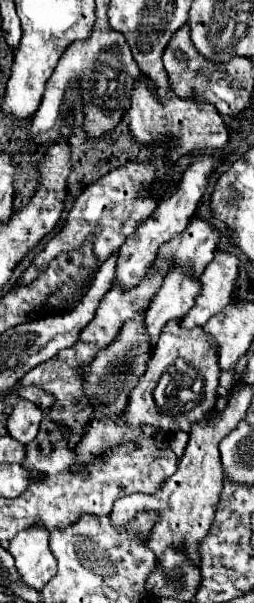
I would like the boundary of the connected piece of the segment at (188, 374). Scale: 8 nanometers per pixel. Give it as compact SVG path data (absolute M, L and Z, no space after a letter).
M170 320L154 346L154 356L148 362L144 376L140 378L138 386L132 390L128 398L128 408L124 414L94 420L78 444L76 464L74 468L82 468L96 456L104 454L108 448L122 444L124 440L132 440L140 436L142 424L152 424L166 434L174 434L178 430L190 432L194 420L204 420L204 414L216 402L216 388L218 388L218 350L212 336L206 336L202 328L186 330L182 328L182 320Z

